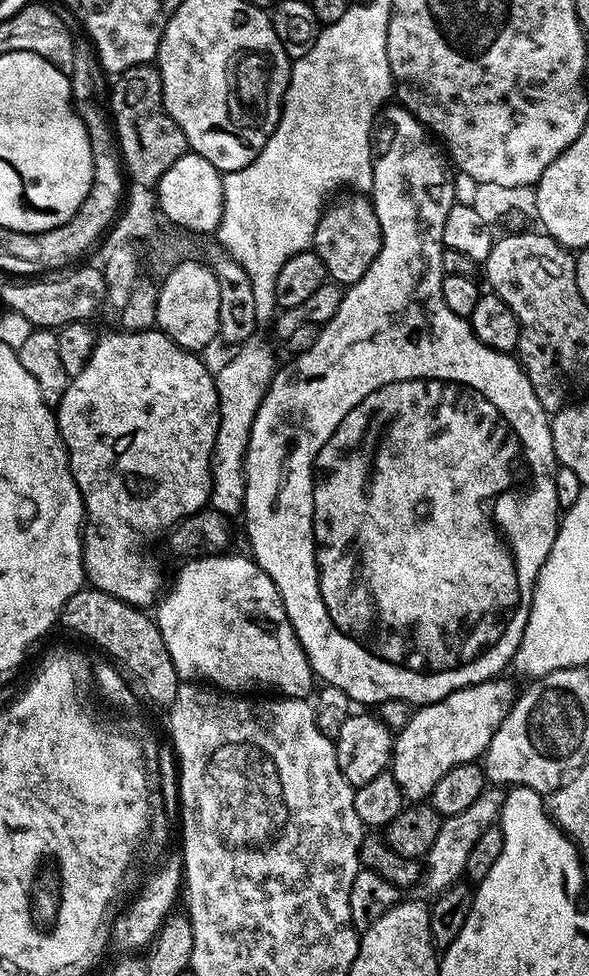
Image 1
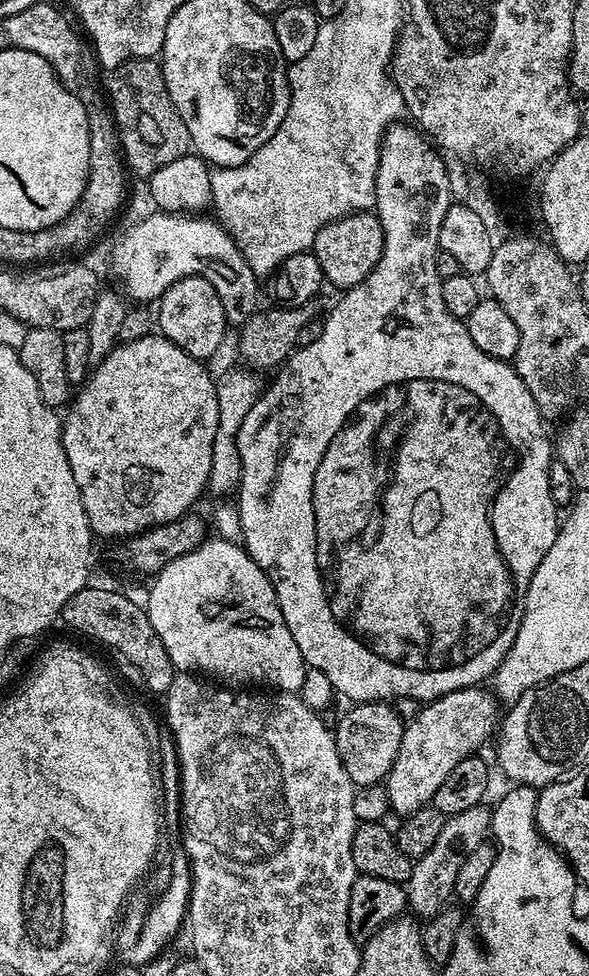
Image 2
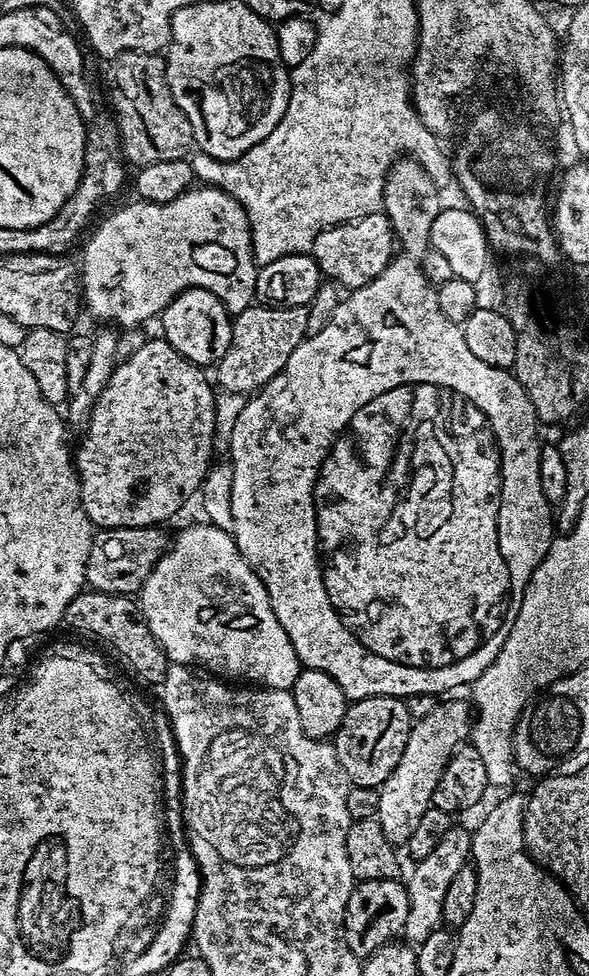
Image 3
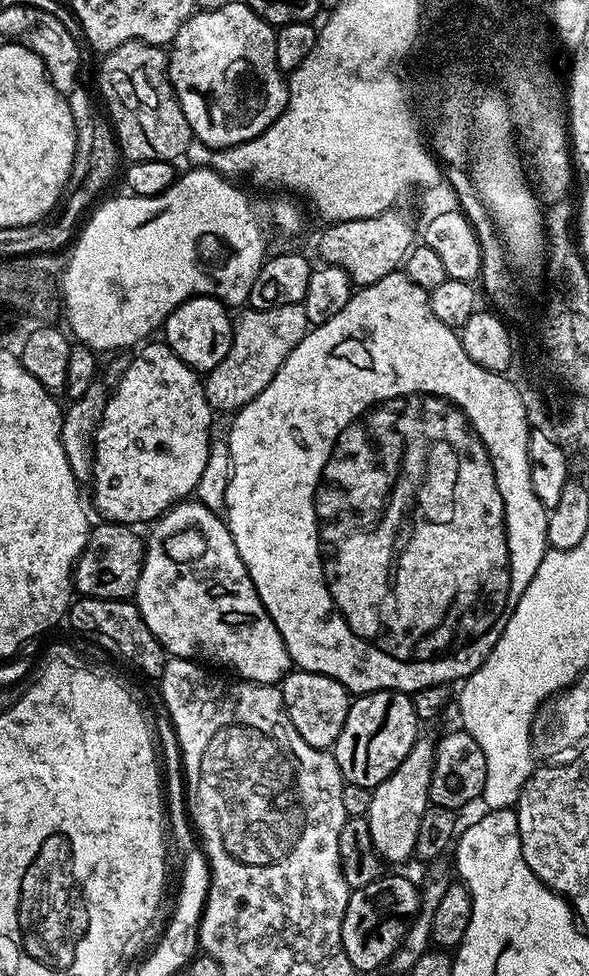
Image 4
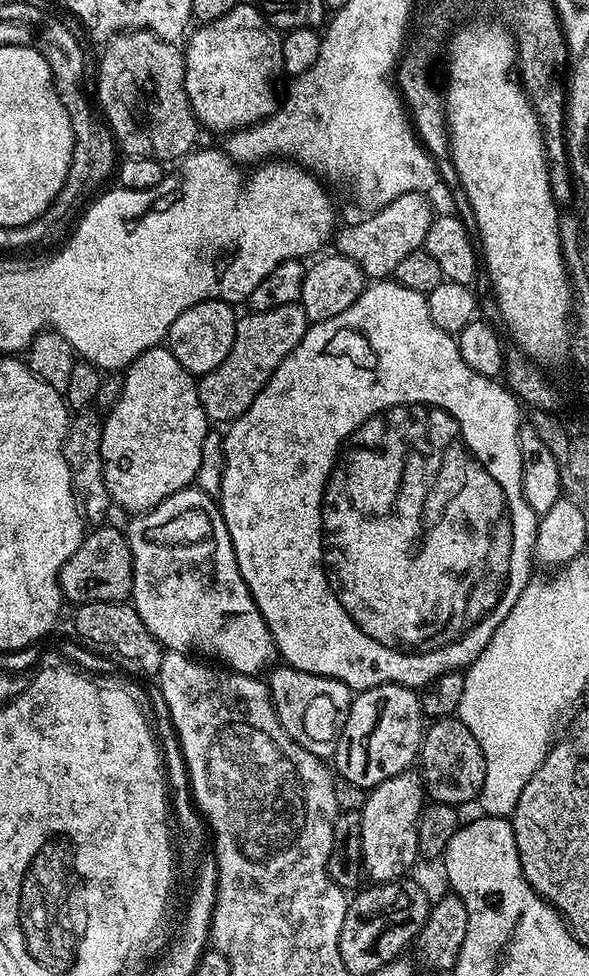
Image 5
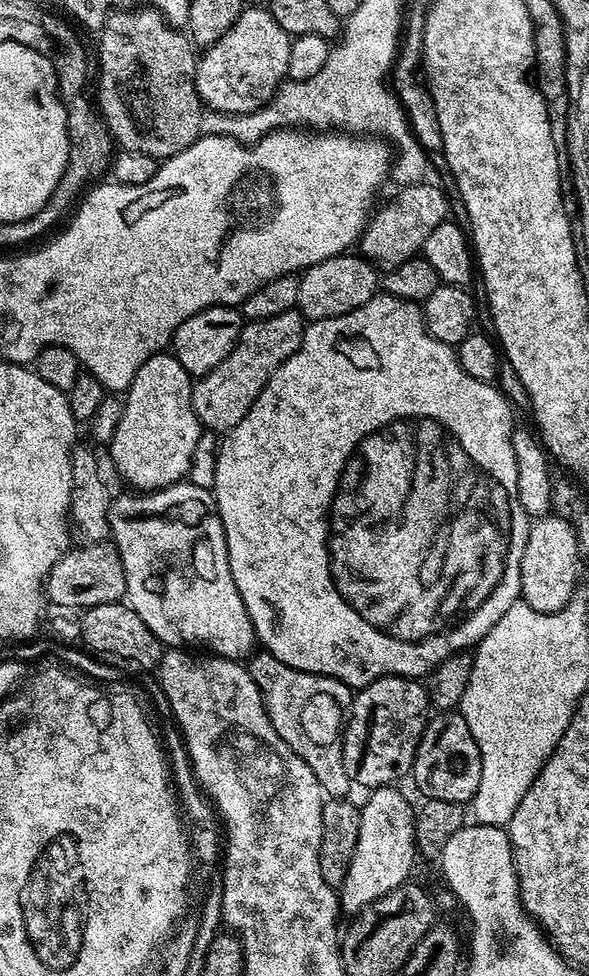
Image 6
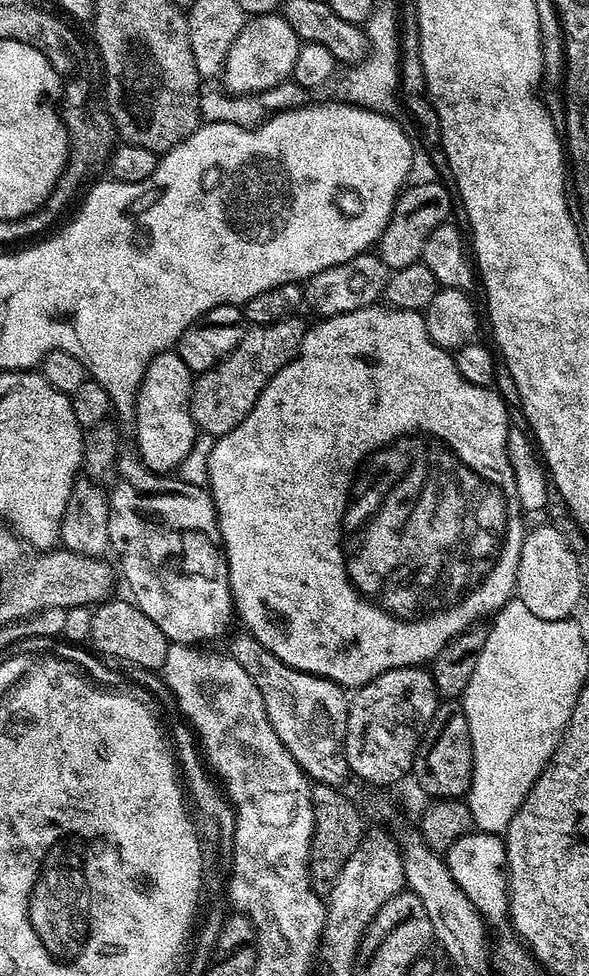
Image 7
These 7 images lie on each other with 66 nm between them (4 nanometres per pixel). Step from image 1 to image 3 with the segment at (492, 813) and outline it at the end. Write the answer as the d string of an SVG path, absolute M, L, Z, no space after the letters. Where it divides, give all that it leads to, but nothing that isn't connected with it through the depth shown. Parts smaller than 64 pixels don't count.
M454 826L446 830L446 834L434 846L426 858L415 861L416 869L412 872L412 877L406 880L408 897L410 898L410 914L406 914L406 926L402 936L407 943L415 946L426 942L429 934L434 934L434 930L441 927L442 904L445 901L446 890L449 883L453 881L454 874L461 870L464 864L469 863L472 855L472 832L469 829Z

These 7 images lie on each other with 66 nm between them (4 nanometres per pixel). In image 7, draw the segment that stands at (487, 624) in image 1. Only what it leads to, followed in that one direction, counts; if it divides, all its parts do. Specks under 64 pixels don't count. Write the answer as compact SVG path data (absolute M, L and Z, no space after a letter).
M416 434L394 440L379 452L373 452L363 476L364 485L355 489L344 511L344 565L361 596L393 616L416 618L445 607L487 576L500 554L504 530L508 527L508 507L499 488L474 474L445 445Z

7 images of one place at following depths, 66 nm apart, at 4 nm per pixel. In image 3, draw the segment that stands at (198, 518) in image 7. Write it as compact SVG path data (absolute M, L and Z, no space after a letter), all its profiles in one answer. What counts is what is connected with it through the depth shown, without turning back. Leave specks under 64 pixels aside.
M207 522L199 523L182 529L174 536L168 551L153 566L152 573L140 587L140 611L144 613L154 638L171 663L185 666L205 664L209 673L220 678L231 678L261 688L291 690L302 665L286 630L282 630L282 622L278 622L274 614L274 606L270 606L270 594L266 594L266 586L244 561L244 555L238 550L231 532L223 532Z

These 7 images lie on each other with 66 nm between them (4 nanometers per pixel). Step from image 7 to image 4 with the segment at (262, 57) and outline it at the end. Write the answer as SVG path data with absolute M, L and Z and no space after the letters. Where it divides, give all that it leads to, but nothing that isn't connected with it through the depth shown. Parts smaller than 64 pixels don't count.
M234 2L230 6L222 6L222 10L210 10L209 12L197 10L193 12L172 39L168 60L168 77L172 83L172 89L176 92L178 102L182 106L182 114L186 114L186 122L190 122L193 137L199 143L205 144L207 148L233 148L258 134L262 134L280 117L282 110L288 105L288 82L285 73L280 71L276 57L276 28L266 23L258 14L254 14L254 10L247 2Z

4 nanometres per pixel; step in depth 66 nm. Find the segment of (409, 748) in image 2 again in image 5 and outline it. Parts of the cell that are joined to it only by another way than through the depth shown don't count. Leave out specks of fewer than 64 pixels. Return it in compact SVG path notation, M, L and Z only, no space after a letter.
M419 771L399 772L394 778L377 784L367 793L364 807L359 810L362 826L363 871L372 882L398 880L412 868L420 856L418 818L424 809L426 793Z

